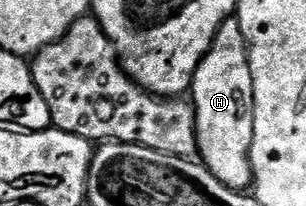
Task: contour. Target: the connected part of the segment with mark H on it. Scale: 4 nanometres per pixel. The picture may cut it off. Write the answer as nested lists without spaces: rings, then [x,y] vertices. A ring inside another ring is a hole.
[[[236,18],[224,21],[214,44],[200,62],[192,85],[192,103],[196,114],[198,156],[206,169],[235,190],[253,185],[254,171],[250,165],[254,133],[254,91],[250,69],[250,48],[244,30]]]

